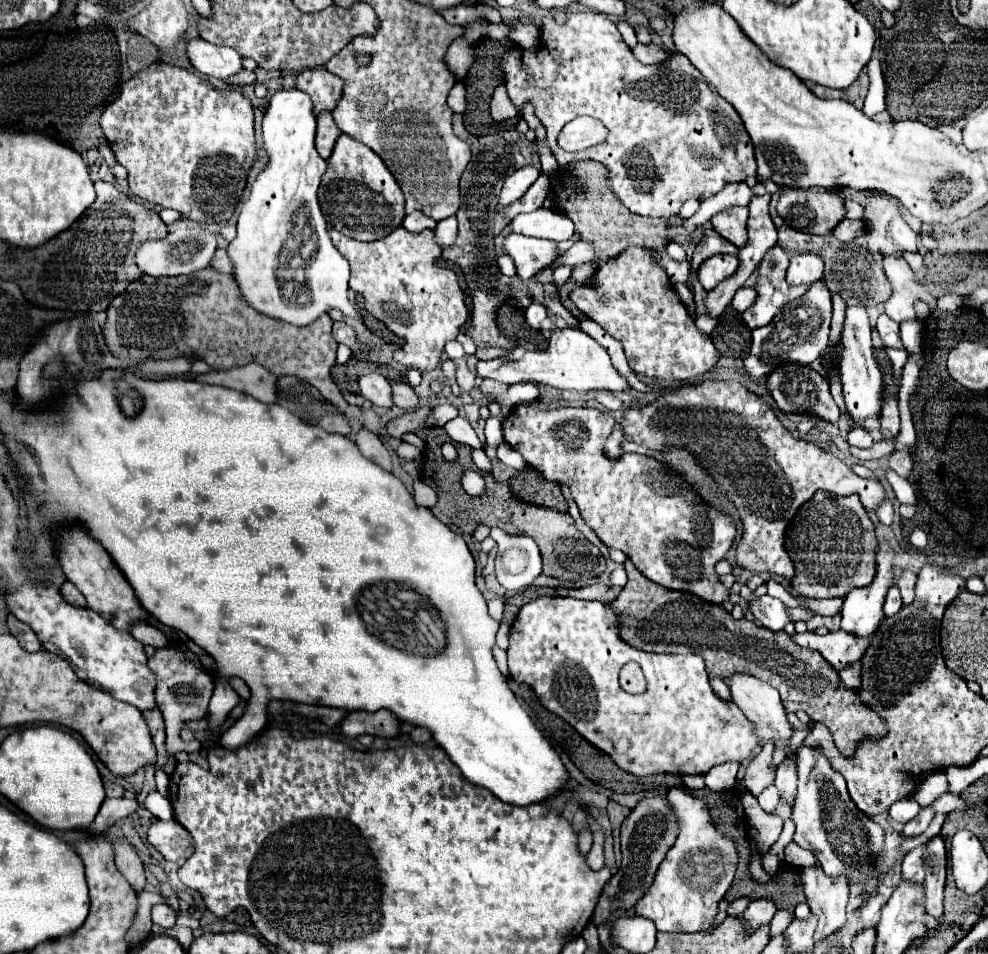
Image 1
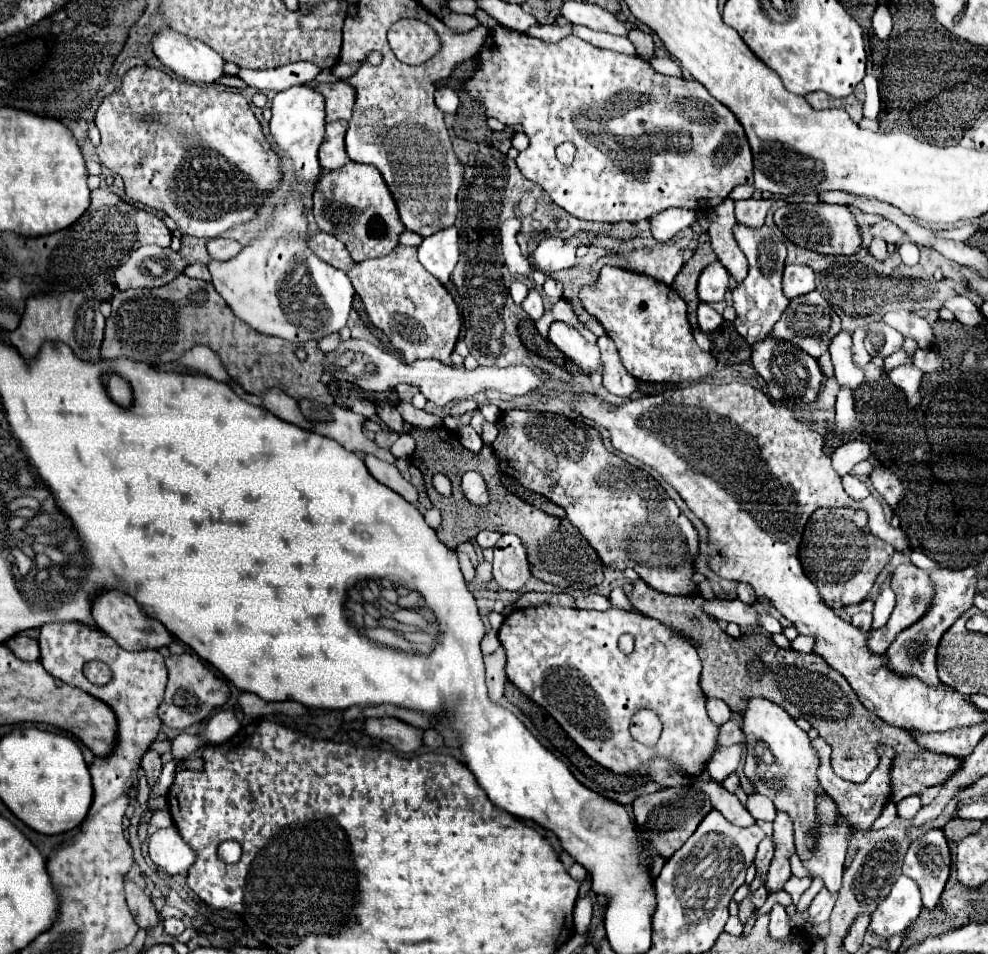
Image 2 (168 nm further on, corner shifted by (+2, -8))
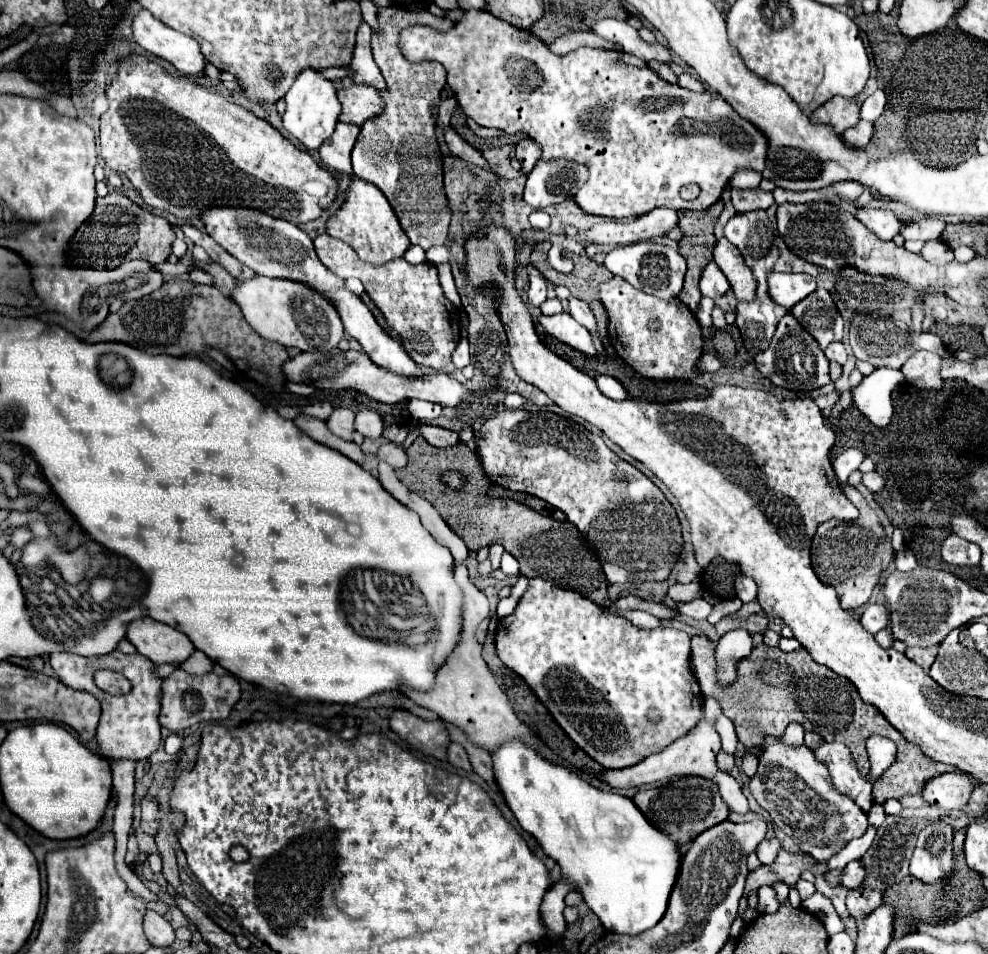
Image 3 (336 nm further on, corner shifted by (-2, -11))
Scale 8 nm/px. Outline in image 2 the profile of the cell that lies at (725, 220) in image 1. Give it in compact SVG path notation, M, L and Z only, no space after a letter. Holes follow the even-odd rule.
M727 197L717 209L717 221L709 225L709 237L713 251L717 253L719 261L725 265L725 269L737 279L743 281L747 275L747 257L739 249L731 229L735 227L737 219L733 215L733 199Z

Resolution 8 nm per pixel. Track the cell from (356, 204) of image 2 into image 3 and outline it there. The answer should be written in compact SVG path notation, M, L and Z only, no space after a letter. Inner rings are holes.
M353 176L349 192L347 192L347 202L341 206L341 210L329 218L327 222L327 234L347 242L361 260L369 264L387 264L395 258L401 258L411 242L407 240L407 234L401 230L401 224L393 212L393 208L387 204L387 198L383 192L379 192L375 186L369 182L363 182Z

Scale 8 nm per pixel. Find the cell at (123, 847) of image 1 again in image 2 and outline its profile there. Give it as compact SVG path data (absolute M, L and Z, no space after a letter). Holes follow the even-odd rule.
M125 879L125 893L127 893L127 905L129 905L139 927L149 929L149 927L159 923L159 915L153 907L151 899L143 893L143 889L137 883Z

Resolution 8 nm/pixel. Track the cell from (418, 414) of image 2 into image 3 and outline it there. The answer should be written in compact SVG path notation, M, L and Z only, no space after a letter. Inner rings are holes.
M425 424L425 426L417 426L417 428L421 430L423 438L425 438L429 444L437 446L437 448L455 446L455 444L459 442L459 434L455 434L455 432L451 432L451 430L445 430L445 428L439 428L439 426L429 426L429 424Z

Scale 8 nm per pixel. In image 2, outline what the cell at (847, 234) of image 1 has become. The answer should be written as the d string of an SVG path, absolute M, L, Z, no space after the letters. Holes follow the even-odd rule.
M881 219L879 223L873 223L865 231L871 233L871 237L881 237L885 243L897 243L901 239L901 235L903 235L903 231L895 223L891 223L887 219Z

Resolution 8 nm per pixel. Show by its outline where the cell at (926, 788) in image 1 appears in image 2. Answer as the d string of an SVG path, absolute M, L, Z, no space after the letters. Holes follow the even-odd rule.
M911 795L911 797L903 799L903 801L897 805L897 813L899 813L899 817L903 817L903 819L911 819L919 809L921 809L921 799L919 799L917 795Z

